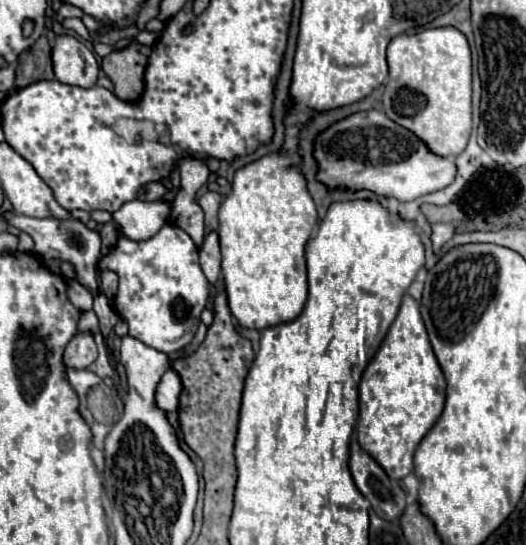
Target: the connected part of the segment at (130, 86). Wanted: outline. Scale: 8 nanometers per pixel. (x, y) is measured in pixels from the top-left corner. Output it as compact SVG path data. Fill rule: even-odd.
M133 41L123 49L113 49L107 57L103 57L103 71L115 85L115 95L121 99L137 99L143 89L143 71L147 65L147 57L151 47Z

